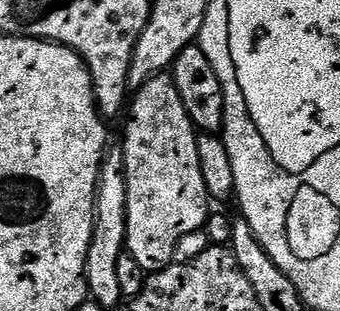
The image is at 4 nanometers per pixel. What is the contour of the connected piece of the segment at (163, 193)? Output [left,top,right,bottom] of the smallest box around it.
[124,73,212,272]

